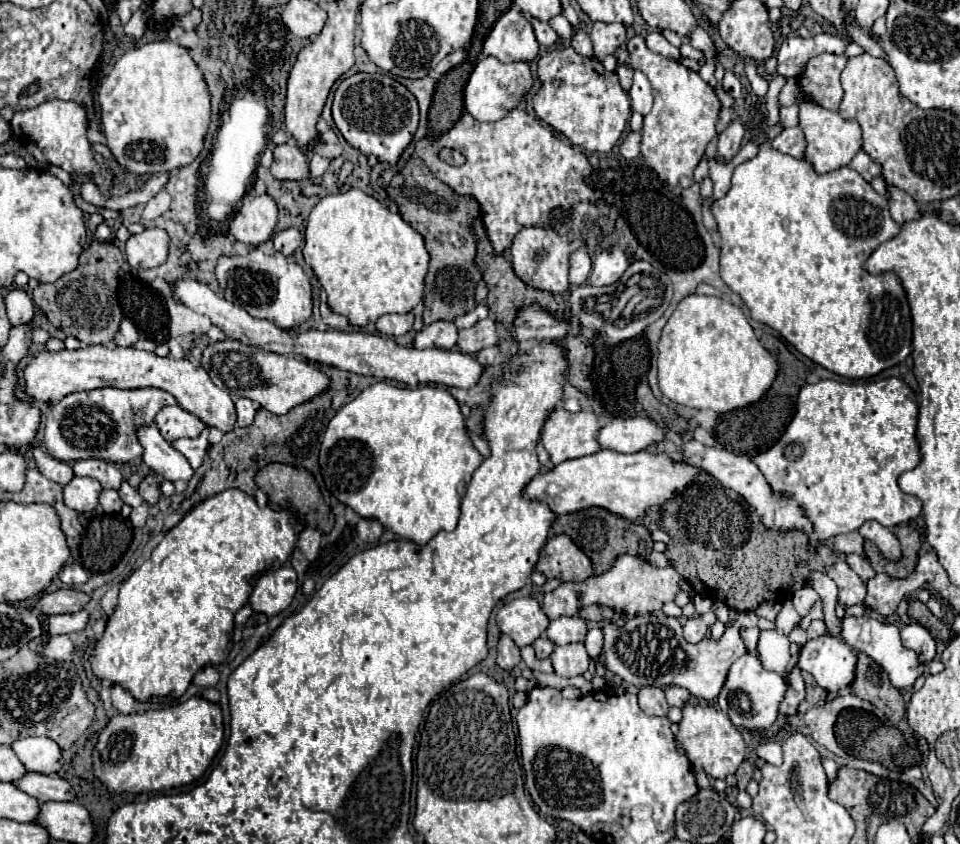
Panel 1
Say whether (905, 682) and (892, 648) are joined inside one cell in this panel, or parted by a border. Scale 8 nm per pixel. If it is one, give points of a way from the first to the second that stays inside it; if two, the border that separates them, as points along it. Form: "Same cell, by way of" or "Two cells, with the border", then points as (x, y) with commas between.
Same cell, by way of (901, 665)

